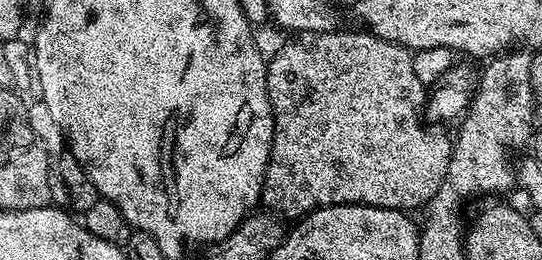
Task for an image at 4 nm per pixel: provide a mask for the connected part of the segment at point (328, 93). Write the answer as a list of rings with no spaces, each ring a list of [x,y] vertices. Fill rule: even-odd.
[[[343,28],[333,29],[333,36],[329,36],[326,32],[321,34],[300,34],[290,39],[295,45],[295,62],[299,62],[299,54],[303,54],[303,50],[299,50],[299,46],[307,46],[307,54],[315,54],[315,46],[319,46],[319,50],[323,50],[323,54],[319,54],[319,62],[323,62],[323,66],[307,66],[307,74],[303,74],[303,70],[295,70],[295,82],[283,82],[283,78],[279,78],[279,74],[275,74],[275,70],[287,70],[287,66],[283,66],[283,62],[279,62],[276,53],[270,55],[267,67],[267,91],[269,92],[269,100],[271,101],[271,111],[275,117],[275,131],[271,137],[271,155],[267,161],[267,176],[263,180],[263,196],[262,205],[267,205],[272,215],[287,218],[302,219],[313,210],[320,209],[324,206],[346,206],[348,204],[362,204],[364,206],[380,206],[383,210],[402,210],[411,212],[413,208],[426,207],[431,201],[433,195],[436,194],[437,188],[440,187],[441,180],[444,179],[445,172],[449,168],[449,160],[451,159],[451,147],[453,145],[452,135],[446,134],[446,129],[436,128],[431,124],[422,124],[419,126],[419,120],[424,117],[424,105],[428,100],[429,94],[424,84],[417,78],[413,72],[412,51],[406,46],[398,46],[396,42],[390,42],[384,38],[378,38],[376,34],[370,32],[362,32],[363,34],[346,34]],[[337,52],[337,56],[343,56],[343,62],[331,62],[331,56]]]

